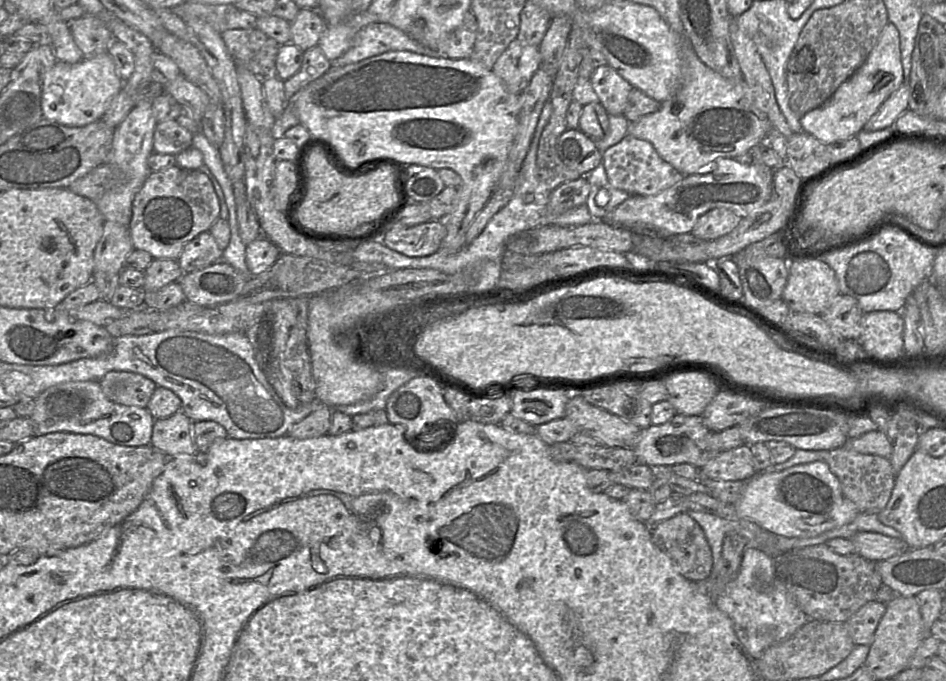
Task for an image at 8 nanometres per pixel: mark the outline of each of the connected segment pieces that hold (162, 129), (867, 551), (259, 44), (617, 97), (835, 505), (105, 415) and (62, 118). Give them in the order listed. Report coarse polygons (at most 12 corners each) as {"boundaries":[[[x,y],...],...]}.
{"boundaries":[[[176,120],[158,122],[153,152],[177,155],[193,134]],[[857,532],[855,554],[873,562],[909,550],[903,539]],[[258,29],[220,34],[236,66],[264,79],[281,45]],[[608,65],[590,82],[607,113],[623,115],[632,85]],[[824,461],[759,472],[738,517],[787,538],[852,522]],[[99,381],[66,382],[35,398],[36,435],[91,434],[151,444],[146,407],[108,399]],[[108,52],[57,61],[41,79],[43,118],[101,119],[123,82]]]}

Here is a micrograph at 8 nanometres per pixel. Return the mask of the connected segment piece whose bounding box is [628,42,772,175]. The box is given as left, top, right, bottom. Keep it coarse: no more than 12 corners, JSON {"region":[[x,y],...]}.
{"region":[[681,46],[682,81],[630,123],[683,175],[766,142],[743,77]]}

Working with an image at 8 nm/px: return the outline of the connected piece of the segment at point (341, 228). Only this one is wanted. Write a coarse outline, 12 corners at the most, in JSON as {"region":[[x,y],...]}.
{"region":[[305,157],[296,224],[360,234],[397,202],[396,174],[337,172]]}

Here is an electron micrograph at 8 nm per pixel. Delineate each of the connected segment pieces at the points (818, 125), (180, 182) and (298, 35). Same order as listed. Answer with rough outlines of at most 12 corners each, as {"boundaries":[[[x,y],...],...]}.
{"boundaries":[[[888,23],[864,63],[805,133],[845,140],[904,82],[900,35]],[[199,169],[150,172],[132,203],[134,249],[175,259],[220,213]],[[302,8],[290,22],[291,43],[305,51],[318,45],[326,22]]]}

